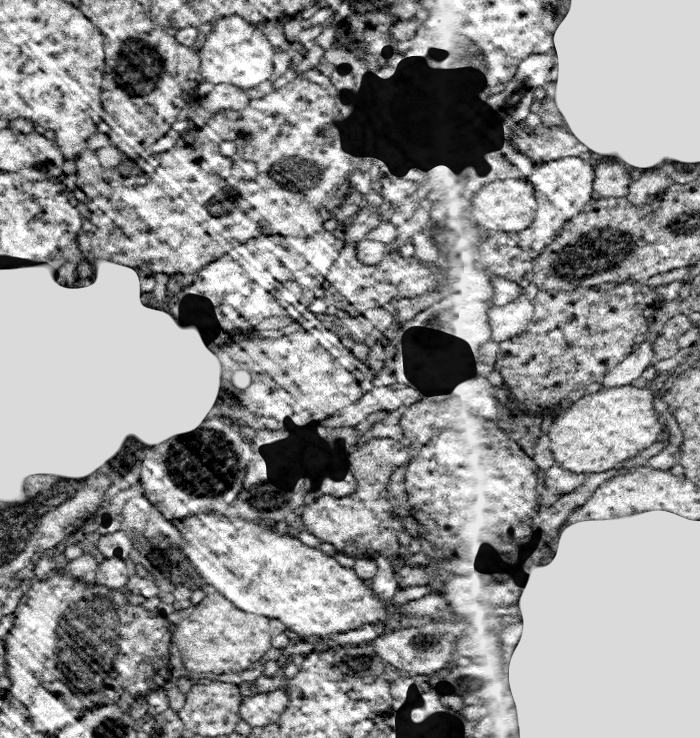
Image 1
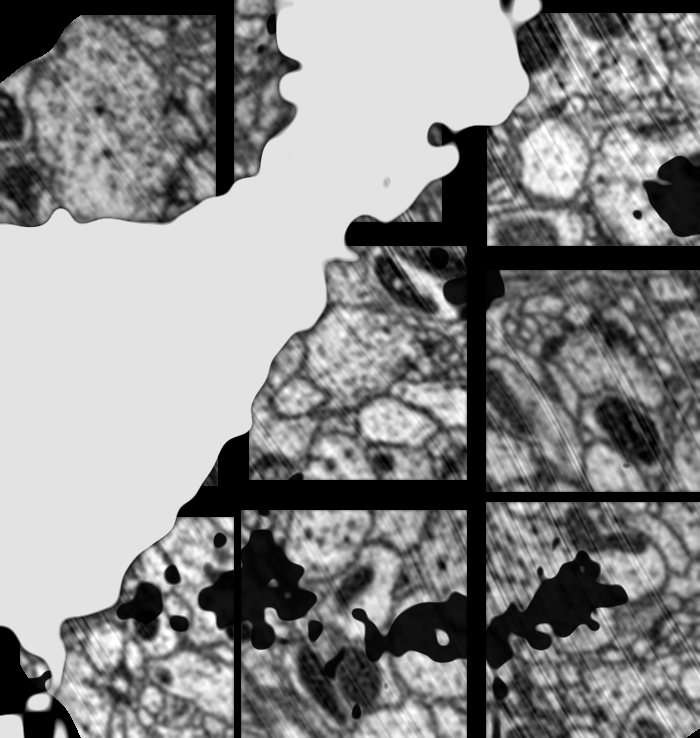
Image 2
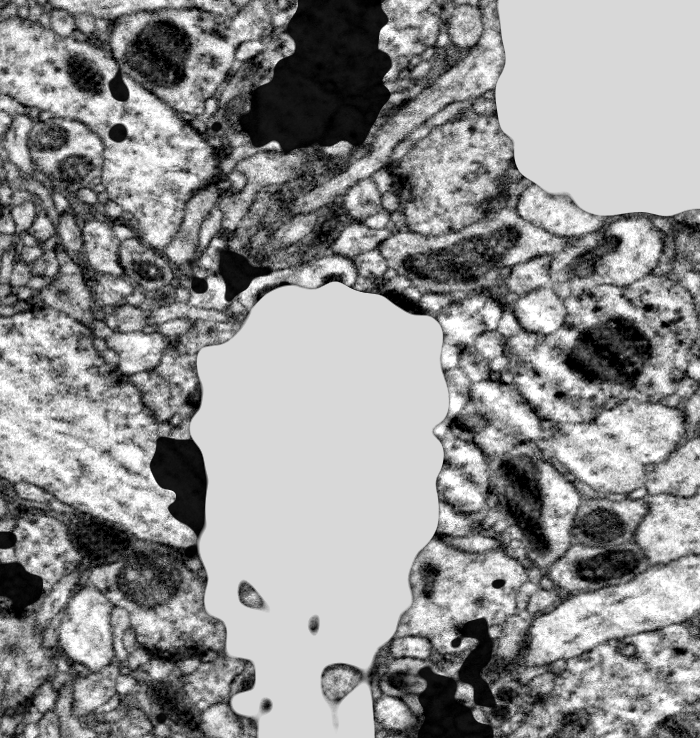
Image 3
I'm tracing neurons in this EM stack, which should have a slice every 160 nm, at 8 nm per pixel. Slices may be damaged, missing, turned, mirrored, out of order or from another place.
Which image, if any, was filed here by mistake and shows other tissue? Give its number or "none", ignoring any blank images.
none

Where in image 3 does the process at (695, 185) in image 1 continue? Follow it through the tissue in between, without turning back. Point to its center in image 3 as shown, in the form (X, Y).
(627, 250)

